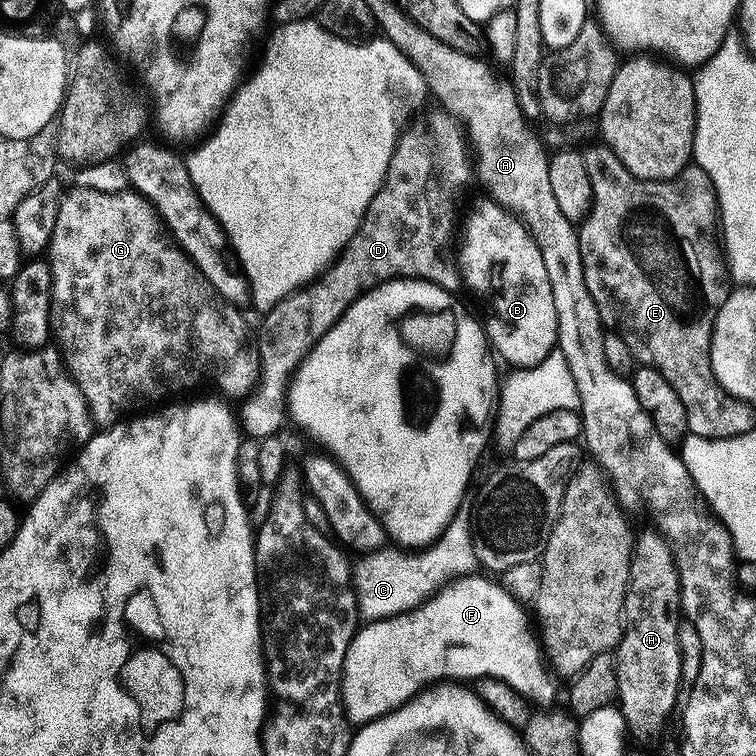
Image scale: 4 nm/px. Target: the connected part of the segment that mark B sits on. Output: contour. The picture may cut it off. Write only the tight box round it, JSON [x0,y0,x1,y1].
[458,202,558,368]

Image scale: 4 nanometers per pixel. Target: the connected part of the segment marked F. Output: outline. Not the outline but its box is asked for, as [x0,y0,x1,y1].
[342,574,556,712]

